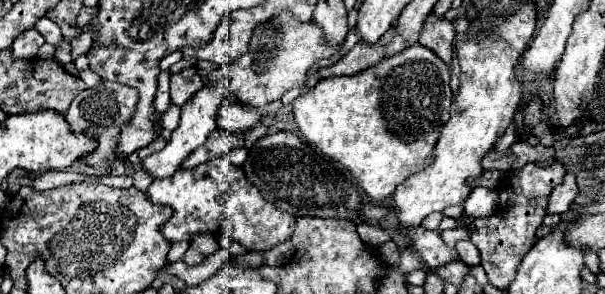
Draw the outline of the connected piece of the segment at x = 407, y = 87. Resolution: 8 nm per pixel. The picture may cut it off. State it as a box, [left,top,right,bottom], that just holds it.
[292,44,450,202]

